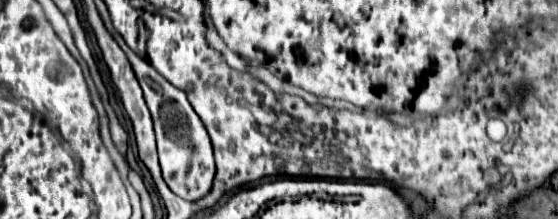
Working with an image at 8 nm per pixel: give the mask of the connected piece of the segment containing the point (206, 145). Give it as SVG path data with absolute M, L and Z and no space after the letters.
M114 29L114 39L118 45L124 49L128 55L134 73L140 81L140 87L144 91L144 99L148 103L148 109L154 119L154 131L156 131L156 141L158 141L158 155L160 155L160 165L162 165L162 175L168 187L182 199L186 201L200 201L200 197L208 195L212 189L212 181L216 175L216 165L214 165L214 153L212 153L212 143L206 133L204 123L200 117L194 113L192 105L188 103L186 95L170 85L160 73L156 73L154 67L150 67L148 61L138 57L122 39L120 33Z

